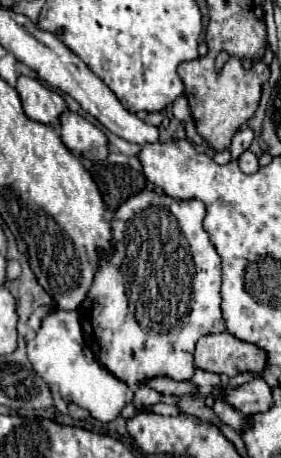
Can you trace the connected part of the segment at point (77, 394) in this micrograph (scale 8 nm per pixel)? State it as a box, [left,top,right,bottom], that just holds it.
[27,310,133,422]

